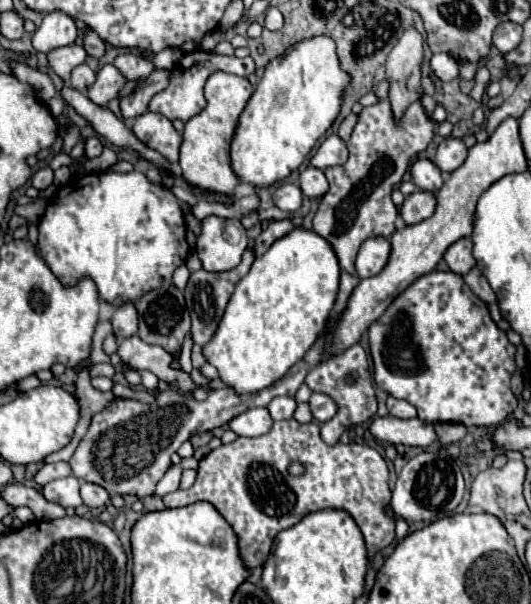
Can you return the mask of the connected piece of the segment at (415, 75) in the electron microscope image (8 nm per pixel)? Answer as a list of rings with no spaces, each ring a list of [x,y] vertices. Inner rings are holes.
[[[407,30],[387,56],[385,80],[389,82],[389,102],[393,118],[401,118],[405,110],[423,96],[421,86],[423,38],[417,30]]]

